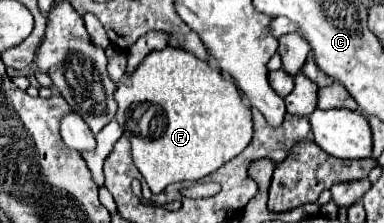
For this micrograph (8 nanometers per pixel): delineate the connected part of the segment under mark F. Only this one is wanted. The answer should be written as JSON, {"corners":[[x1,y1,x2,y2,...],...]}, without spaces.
{"corners":[[165,47,161,51,149,53,135,73,127,77,127,83,117,87,115,99,119,103,115,121,129,137,133,145,133,161,145,177,151,193,161,193,171,183,199,181,207,177,239,155,253,137,251,109,243,103,235,83,225,79,219,69,213,69,209,63,183,49]]}

